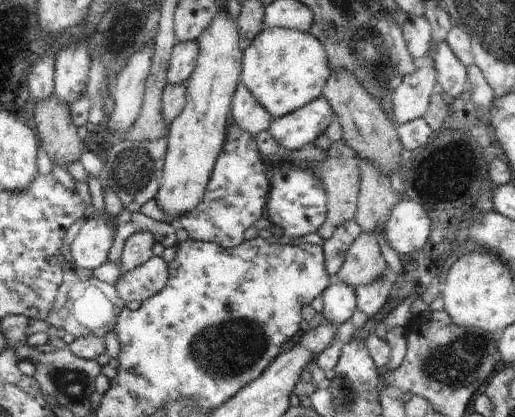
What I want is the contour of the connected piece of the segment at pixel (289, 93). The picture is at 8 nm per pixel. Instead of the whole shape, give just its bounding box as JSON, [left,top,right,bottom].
[241,27,330,118]

